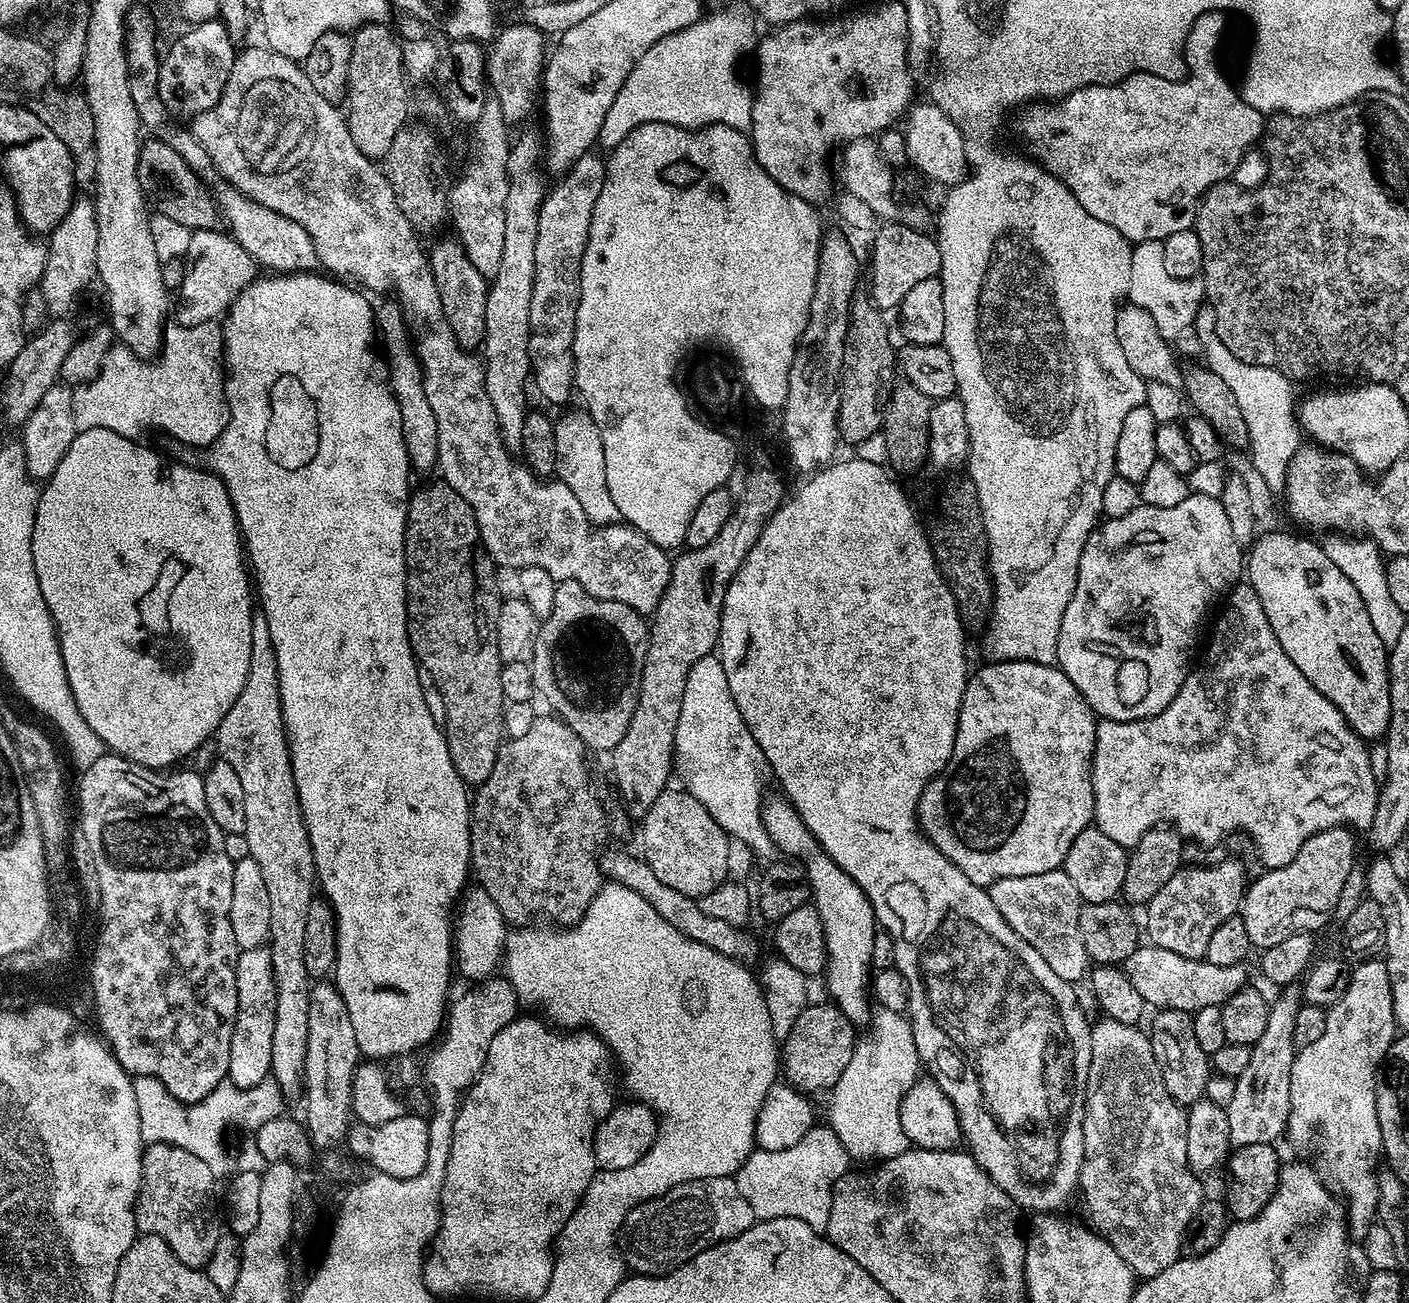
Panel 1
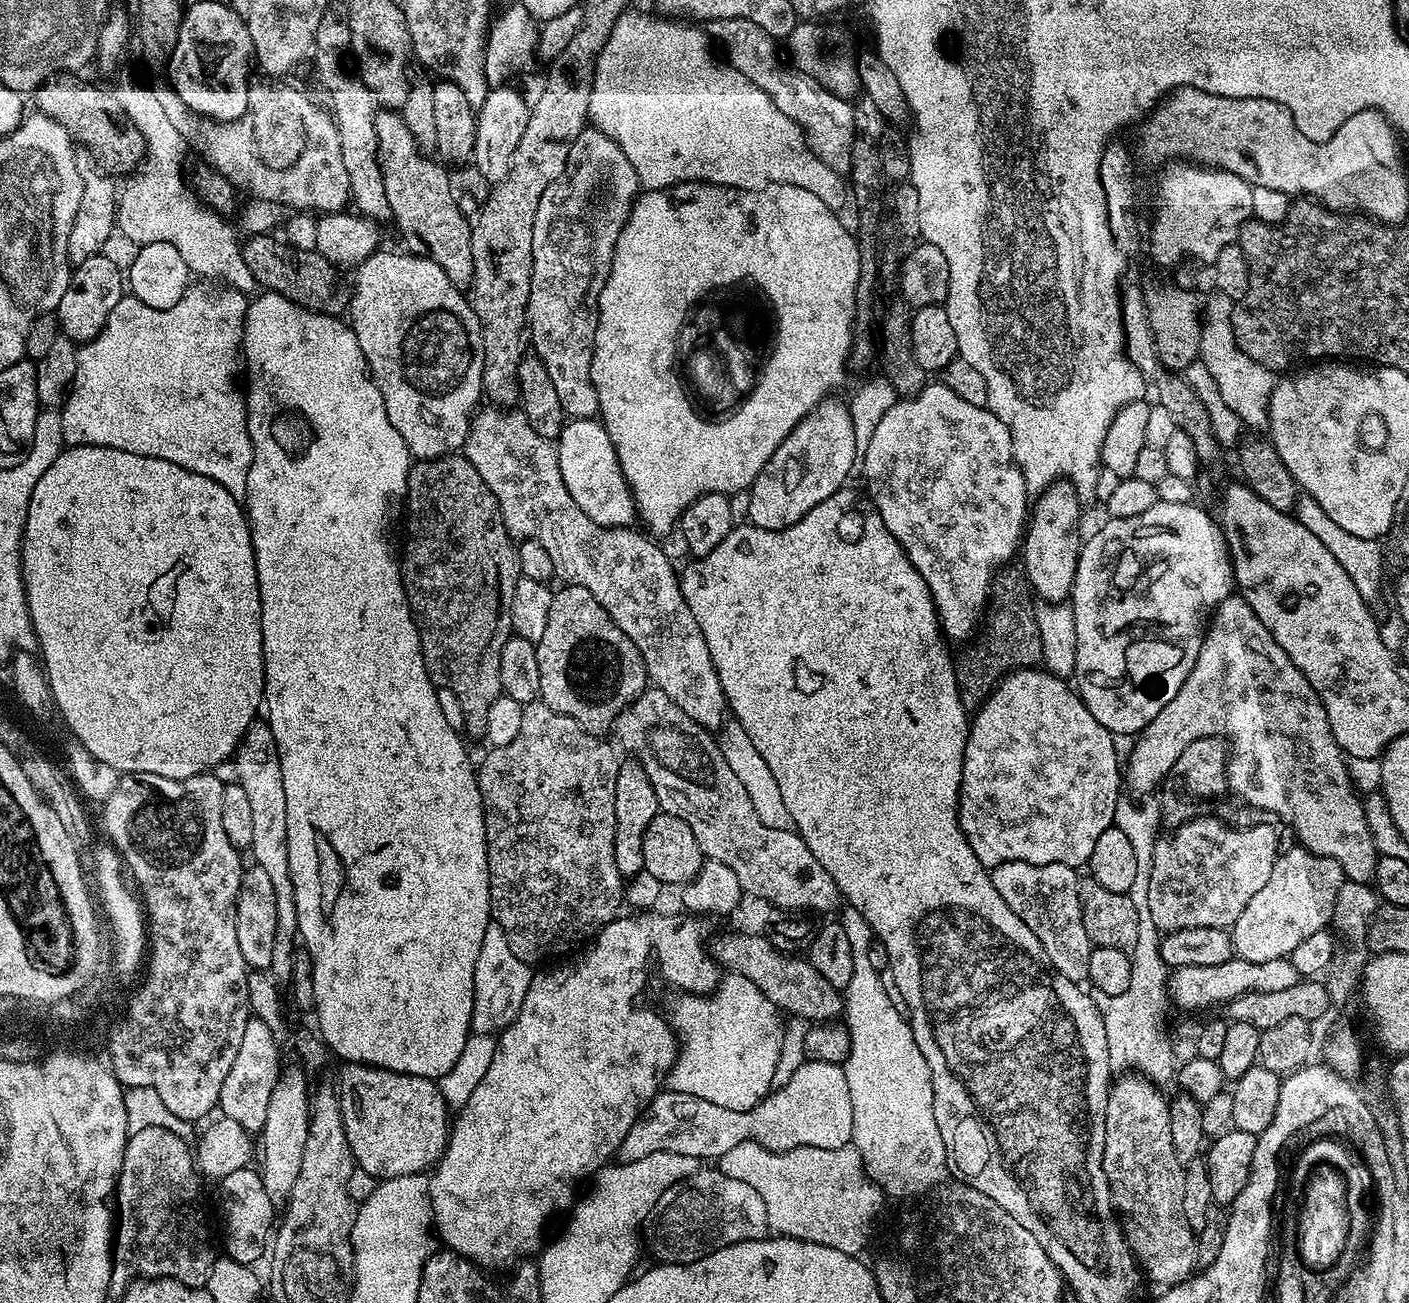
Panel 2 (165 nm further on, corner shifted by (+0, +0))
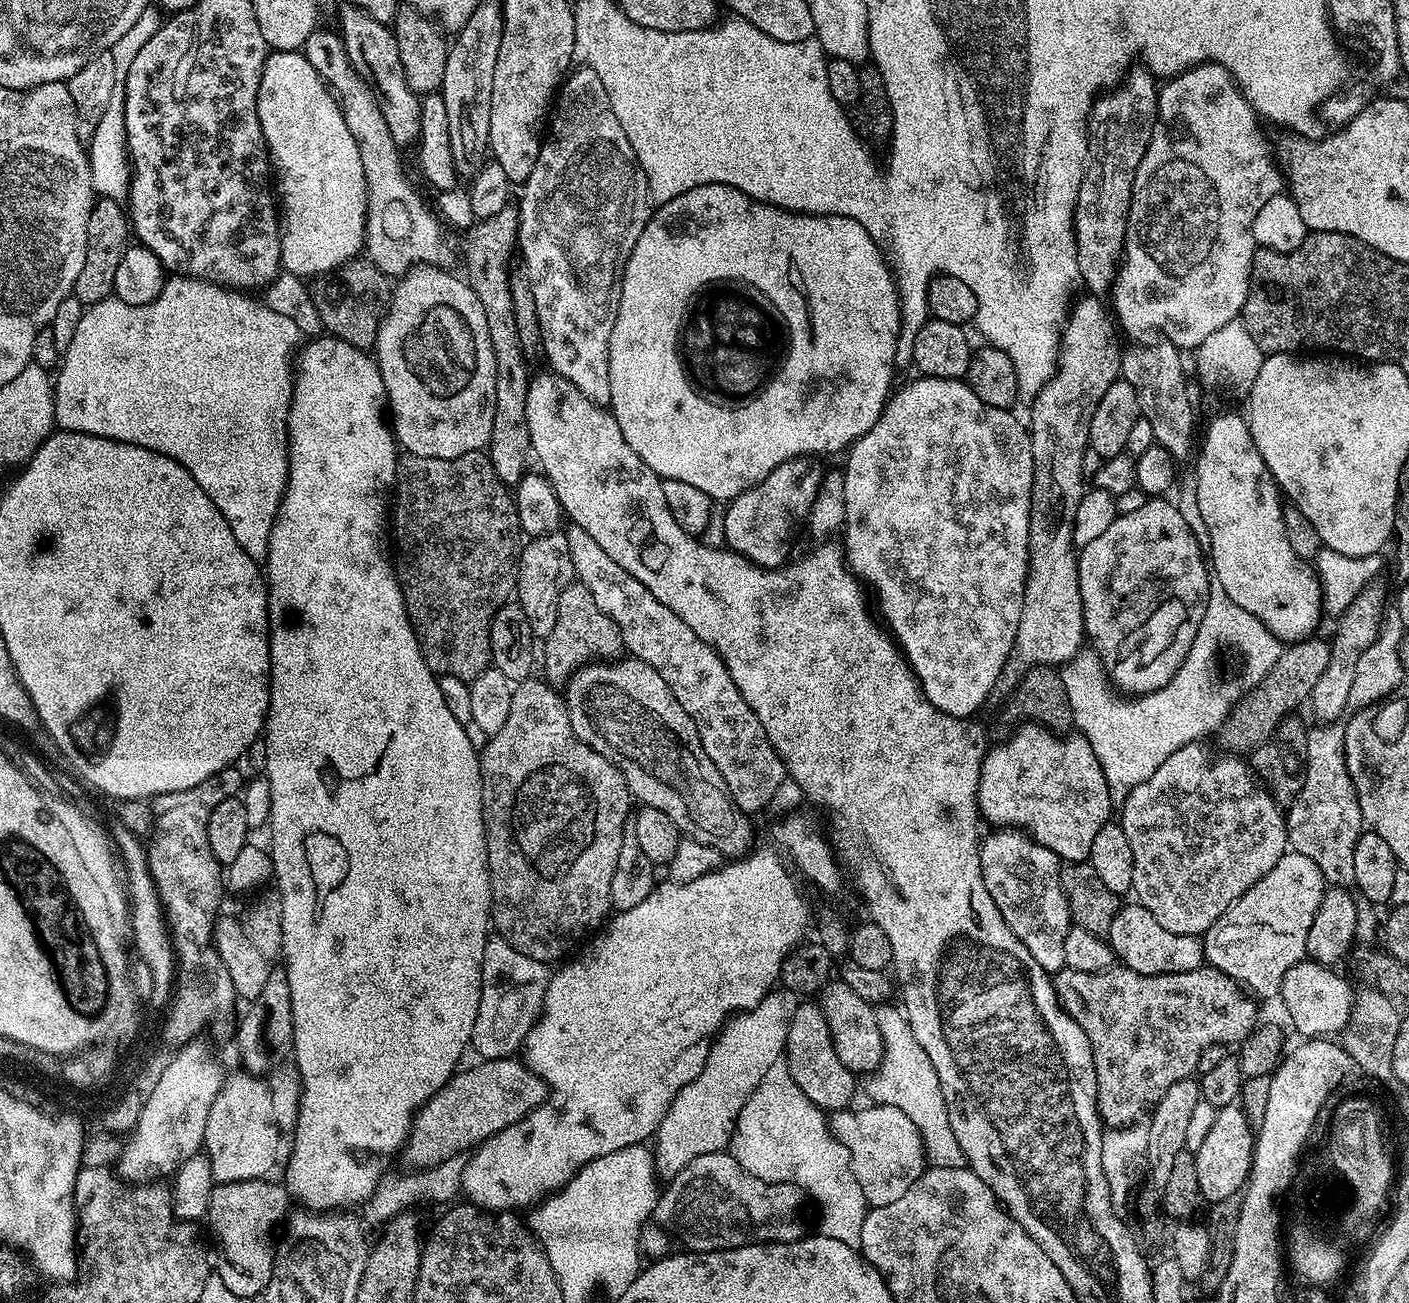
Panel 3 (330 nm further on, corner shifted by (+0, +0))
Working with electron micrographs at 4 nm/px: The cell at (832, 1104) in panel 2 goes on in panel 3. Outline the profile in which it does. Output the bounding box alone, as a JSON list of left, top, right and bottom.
[830,1104,926,1208]

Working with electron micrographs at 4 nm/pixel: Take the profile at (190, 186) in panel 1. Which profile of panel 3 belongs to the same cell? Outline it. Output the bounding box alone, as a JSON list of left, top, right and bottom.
[310,258,392,350]

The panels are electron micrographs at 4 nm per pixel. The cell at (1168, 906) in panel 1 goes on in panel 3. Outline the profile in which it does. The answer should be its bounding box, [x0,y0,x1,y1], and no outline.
[1118,742,1290,937]

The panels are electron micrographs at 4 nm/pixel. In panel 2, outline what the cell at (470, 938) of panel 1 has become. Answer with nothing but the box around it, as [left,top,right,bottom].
[472,922,533,1034]

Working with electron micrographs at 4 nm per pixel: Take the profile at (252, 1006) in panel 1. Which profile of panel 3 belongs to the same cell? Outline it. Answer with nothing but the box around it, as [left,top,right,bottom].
[203,1070,280,1186]

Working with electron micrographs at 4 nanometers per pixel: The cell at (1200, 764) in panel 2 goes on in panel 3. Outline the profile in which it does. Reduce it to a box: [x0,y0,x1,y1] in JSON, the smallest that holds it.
[1218,638,1332,754]

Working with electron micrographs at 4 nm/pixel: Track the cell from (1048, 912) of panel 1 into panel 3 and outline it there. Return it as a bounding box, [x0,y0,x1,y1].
[980,826,1073,974]

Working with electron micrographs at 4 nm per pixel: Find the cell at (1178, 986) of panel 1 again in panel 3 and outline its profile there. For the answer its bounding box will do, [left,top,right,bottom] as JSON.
[1278,960,1354,1038]

